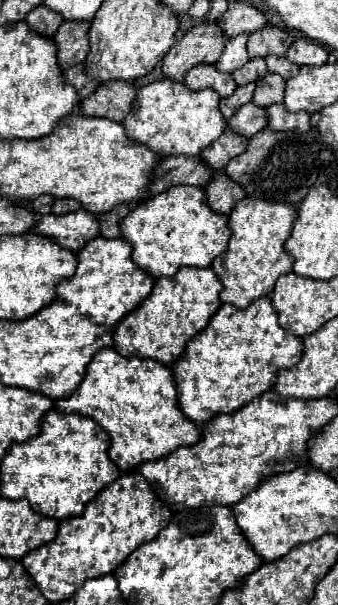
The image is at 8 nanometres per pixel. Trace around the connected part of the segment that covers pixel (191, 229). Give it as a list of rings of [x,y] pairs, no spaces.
[[[174,186],[142,202],[120,224],[124,240],[132,242],[134,262],[154,278],[172,278],[182,266],[208,268],[228,248],[228,216],[216,214],[206,200],[204,188]]]

